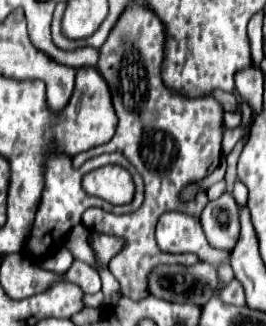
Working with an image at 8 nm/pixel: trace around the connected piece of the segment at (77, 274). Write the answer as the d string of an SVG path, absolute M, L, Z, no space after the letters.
M74 261L70 271L60 279L80 285L84 293L98 293L100 291L100 277L98 277L96 269L90 267L88 263L82 263L82 261Z

